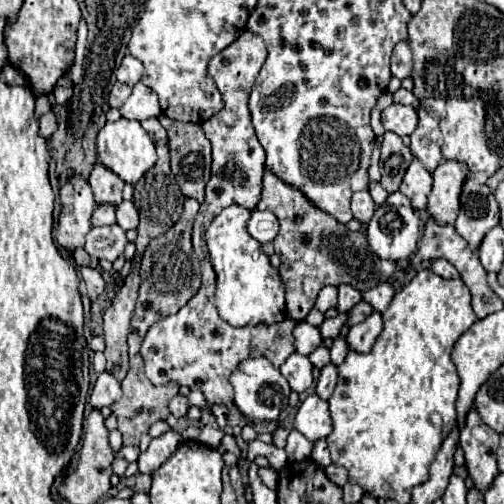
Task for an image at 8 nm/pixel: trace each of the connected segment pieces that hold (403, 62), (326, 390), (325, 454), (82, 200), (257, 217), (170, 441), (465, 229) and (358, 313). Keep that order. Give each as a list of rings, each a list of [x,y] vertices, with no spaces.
[[[403,40],[393,50],[393,56],[391,56],[391,74],[395,78],[403,80],[403,78],[411,76],[411,70],[413,70],[413,64],[411,64],[411,46],[409,46],[407,40]]]
[[[327,364],[319,378],[317,378],[317,394],[323,398],[323,400],[329,400],[329,396],[333,394],[333,388],[337,384],[337,366],[335,364]]]
[[[319,440],[313,444],[313,454],[311,454],[311,460],[315,464],[319,464],[321,468],[327,468],[331,464],[331,458],[329,458],[329,450],[327,450],[327,444],[325,440]]]
[[[75,176],[59,192],[61,214],[55,224],[55,240],[69,252],[85,244],[85,236],[91,230],[89,218],[95,212],[97,204],[93,200],[91,186],[87,180]]]
[[[261,210],[251,212],[251,218],[247,222],[247,232],[251,234],[251,238],[255,238],[261,244],[273,242],[277,236],[277,230],[279,230],[279,224],[275,214],[261,212]]]
[[[169,430],[167,434],[163,434],[159,438],[153,438],[149,448],[137,460],[139,472],[141,474],[153,474],[177,450],[179,444],[181,444],[181,436],[173,430]]]
[[[471,174],[463,182],[461,190],[461,214],[457,216],[455,230],[477,250],[483,236],[499,224],[499,204],[487,184],[477,182]]]
[[[359,302],[353,310],[351,310],[351,314],[349,314],[349,320],[347,320],[347,324],[349,326],[353,326],[353,324],[359,324],[359,322],[363,322],[369,314],[373,312],[373,308],[367,304],[367,302]]]

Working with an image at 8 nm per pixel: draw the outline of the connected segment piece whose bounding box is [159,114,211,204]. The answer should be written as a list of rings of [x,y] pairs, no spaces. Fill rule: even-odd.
[[[165,114],[159,116],[161,126],[167,130],[169,136],[169,150],[171,150],[171,172],[187,198],[195,198],[199,204],[205,198],[205,184],[211,176],[211,142],[203,134],[201,124],[183,124],[177,120],[167,118]]]

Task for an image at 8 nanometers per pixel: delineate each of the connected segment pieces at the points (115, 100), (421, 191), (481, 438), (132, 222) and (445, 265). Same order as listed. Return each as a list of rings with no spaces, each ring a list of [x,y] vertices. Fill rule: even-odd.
[[[115,82],[111,94],[109,94],[109,106],[113,108],[121,108],[121,104],[129,98],[131,94],[131,88],[127,84],[121,84],[121,82]]]
[[[413,158],[411,166],[407,168],[407,172],[403,176],[399,190],[411,198],[415,210],[425,210],[427,194],[431,192],[431,184],[433,184],[433,174],[417,158]]]
[[[475,406],[467,412],[465,424],[459,430],[459,446],[465,452],[465,466],[479,490],[491,486],[493,478],[499,474],[495,464],[495,452],[499,446],[499,434],[491,430],[479,414],[475,414]]]
[[[123,202],[123,204],[117,208],[117,224],[119,224],[123,230],[133,230],[133,228],[137,228],[137,224],[139,224],[139,214],[137,214],[137,208],[133,206],[133,202]]]
[[[433,260],[433,272],[441,278],[459,278],[459,272],[455,270],[453,264],[449,264],[447,260]]]

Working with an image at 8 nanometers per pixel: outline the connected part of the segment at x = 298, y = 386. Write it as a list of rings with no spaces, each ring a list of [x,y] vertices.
[[[293,352],[285,360],[285,364],[279,368],[279,372],[287,378],[291,390],[295,390],[295,392],[307,390],[313,382],[313,364],[309,362],[307,356],[297,354],[297,352]]]

